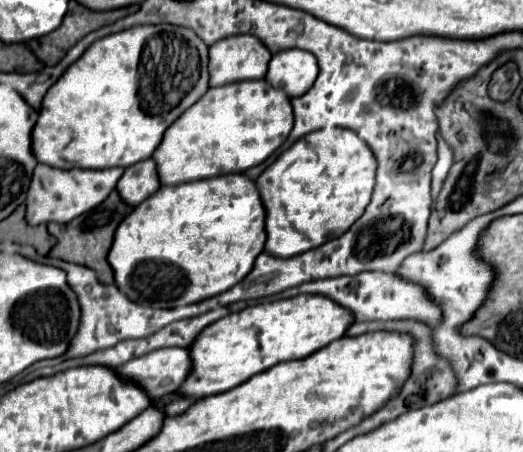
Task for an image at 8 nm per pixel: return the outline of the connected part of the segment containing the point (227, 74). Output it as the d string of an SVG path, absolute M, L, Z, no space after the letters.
M252 35L226 37L210 47L210 87L260 79L272 59L268 47Z

